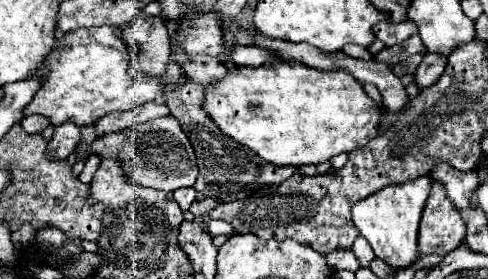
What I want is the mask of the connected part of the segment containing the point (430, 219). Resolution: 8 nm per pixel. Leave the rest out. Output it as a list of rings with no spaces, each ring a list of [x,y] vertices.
[[[433,181],[429,199],[423,209],[419,227],[419,251],[423,255],[447,255],[457,249],[465,239],[465,223],[457,207],[449,201],[445,185]]]

